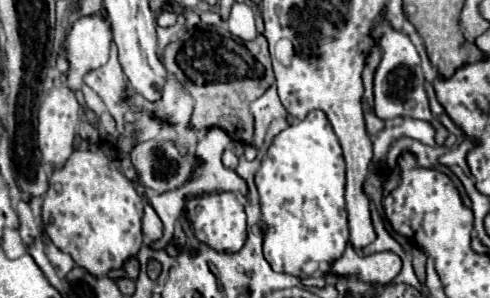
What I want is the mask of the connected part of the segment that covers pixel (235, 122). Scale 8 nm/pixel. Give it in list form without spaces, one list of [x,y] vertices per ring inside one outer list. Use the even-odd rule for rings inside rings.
[[[260,34],[256,40],[250,42],[250,46],[264,46],[262,50],[254,50],[254,54],[260,58],[260,62],[264,64],[264,78],[244,78],[244,80],[232,80],[226,84],[204,84],[204,86],[196,86],[190,84],[190,80],[186,80],[186,76],[182,76],[182,70],[178,68],[178,64],[174,64],[174,56],[178,54],[178,40],[170,42],[164,52],[162,52],[162,64],[168,70],[168,74],[172,74],[180,86],[184,88],[184,92],[188,92],[194,98],[194,110],[192,110],[192,118],[190,118],[190,128],[192,130],[208,130],[208,128],[220,128],[224,130],[232,140],[242,142],[242,144],[250,144],[252,140],[252,132],[254,132],[254,118],[250,116],[250,102],[254,102],[258,96],[262,96],[262,92],[266,92],[266,88],[270,88],[274,84],[274,72],[272,72],[272,60],[268,54],[268,42],[264,40],[264,36]]]

